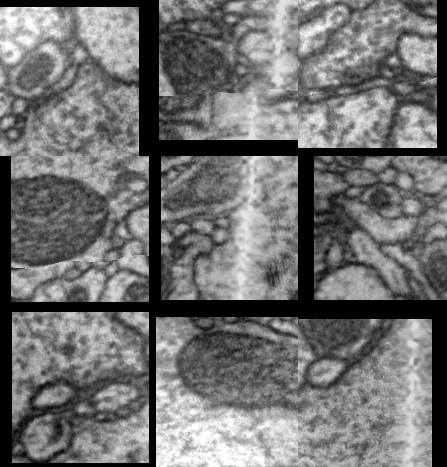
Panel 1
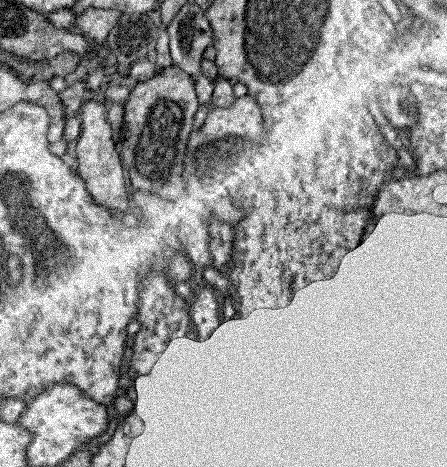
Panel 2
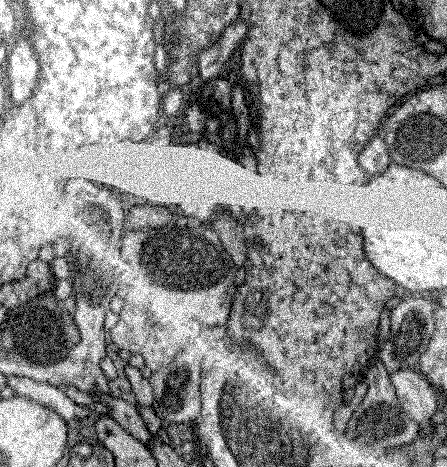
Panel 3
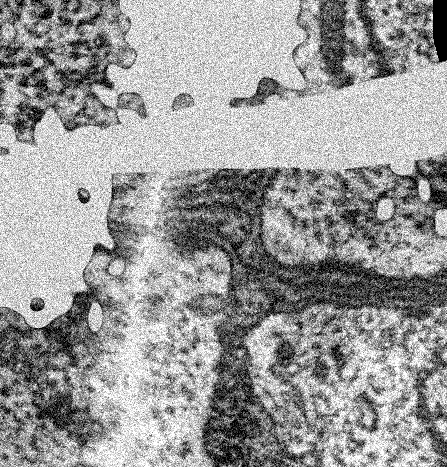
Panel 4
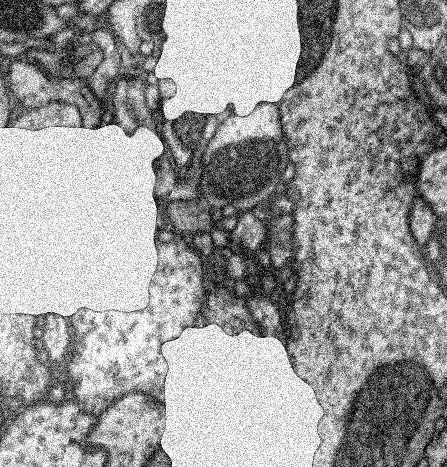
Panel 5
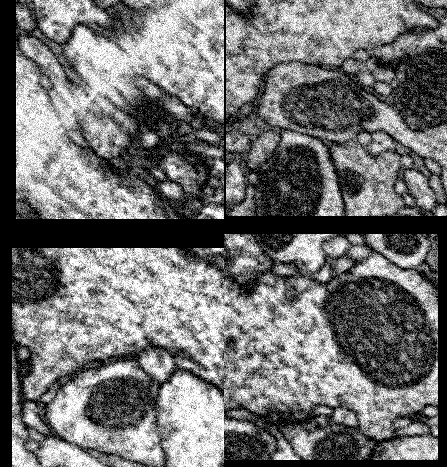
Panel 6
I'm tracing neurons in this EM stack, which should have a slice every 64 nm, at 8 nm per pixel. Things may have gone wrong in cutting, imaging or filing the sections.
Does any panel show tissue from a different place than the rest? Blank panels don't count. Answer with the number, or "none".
4

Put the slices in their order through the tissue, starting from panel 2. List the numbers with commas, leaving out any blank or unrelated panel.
2, 5, 1, 3, 6

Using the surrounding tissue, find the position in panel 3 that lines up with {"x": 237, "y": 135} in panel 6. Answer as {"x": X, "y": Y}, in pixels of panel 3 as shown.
{"x": 155, "y": 138}

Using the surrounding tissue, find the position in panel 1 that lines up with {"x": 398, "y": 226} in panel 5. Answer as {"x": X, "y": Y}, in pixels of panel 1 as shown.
{"x": 332, "y": 392}

